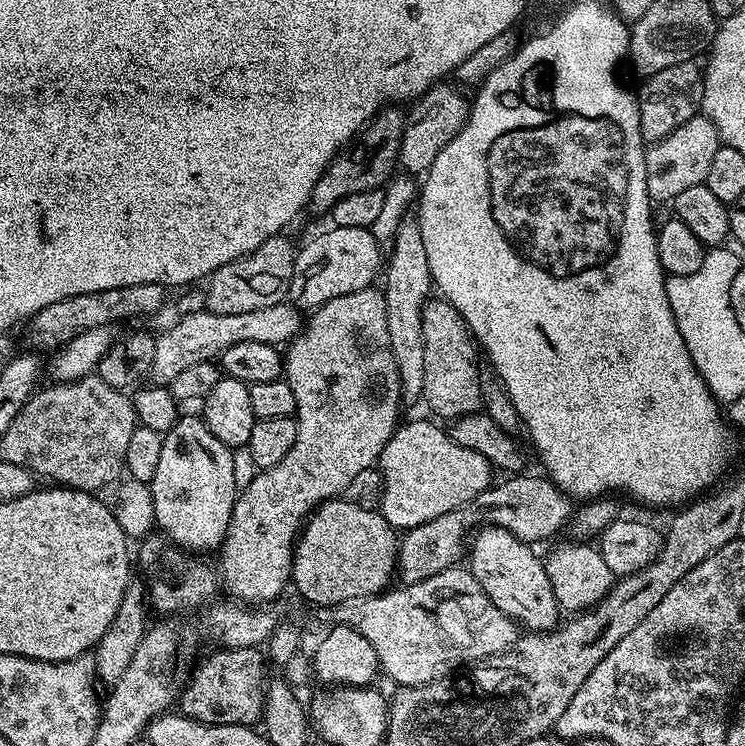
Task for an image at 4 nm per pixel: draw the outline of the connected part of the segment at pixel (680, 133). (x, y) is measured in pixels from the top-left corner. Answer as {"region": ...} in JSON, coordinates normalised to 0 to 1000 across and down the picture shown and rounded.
{"region":[[[936,153],[915,164],[910,174],[874,194],[864,205],[870,264],[878,271],[901,271],[906,263],[915,260],[915,255],[944,247],[948,233],[953,233],[958,206],[964,206],[968,196],[966,181],[952,155]]]}

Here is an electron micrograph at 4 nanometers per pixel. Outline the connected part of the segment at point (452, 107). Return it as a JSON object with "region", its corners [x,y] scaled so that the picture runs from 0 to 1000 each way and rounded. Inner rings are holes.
{"region":[[[592,110],[572,119],[549,145],[553,146],[546,146],[545,150],[536,224],[548,233],[569,233],[583,212],[588,212],[597,196],[623,173],[623,162],[628,160],[631,149],[631,134],[615,119],[605,118],[601,110]]]}

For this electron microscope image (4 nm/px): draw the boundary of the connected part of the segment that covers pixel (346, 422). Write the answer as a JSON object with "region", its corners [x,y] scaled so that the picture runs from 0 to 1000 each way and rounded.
{"region":[[[498,383],[494,386],[477,389],[472,394],[462,394],[454,399],[446,399],[431,409],[412,425],[411,433],[403,445],[385,462],[384,471],[379,477],[379,504],[385,509],[389,523],[395,523],[397,535],[397,586],[395,598],[389,598],[389,605],[384,607],[384,614],[373,619],[373,625],[345,631],[344,639],[336,647],[326,650],[325,658],[317,666],[317,677],[309,694],[309,705],[305,716],[301,717],[301,727],[293,736],[295,756],[293,755],[293,777],[307,800],[318,807],[326,807],[334,812],[354,812],[365,804],[381,787],[388,787],[392,776],[392,740],[397,736],[397,720],[401,718],[404,706],[409,697],[417,692],[420,684],[435,674],[455,666],[494,626],[503,623],[510,615],[510,605],[518,598],[521,588],[534,572],[538,562],[537,547],[537,508],[534,507],[534,491],[529,485],[529,475],[523,464],[523,448],[518,448],[518,405],[515,403],[514,390],[509,385]]]}

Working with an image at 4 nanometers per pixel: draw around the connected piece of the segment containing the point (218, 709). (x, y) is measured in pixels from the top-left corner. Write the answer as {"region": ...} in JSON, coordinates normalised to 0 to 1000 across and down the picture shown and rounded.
{"region":[[[303,869],[286,875],[264,893],[254,912],[251,908],[239,934],[240,953],[272,971],[342,972],[354,958],[356,881],[350,875],[349,881],[344,869]]]}

